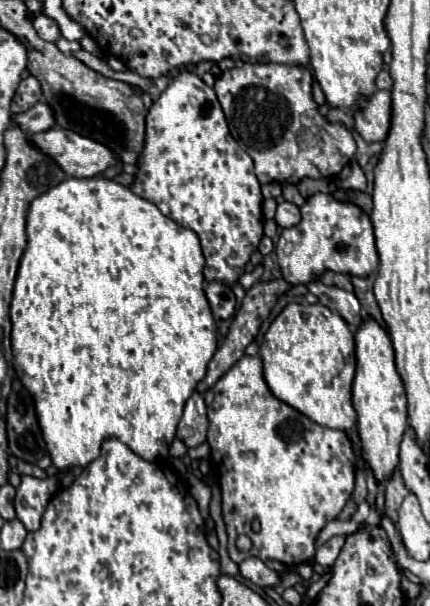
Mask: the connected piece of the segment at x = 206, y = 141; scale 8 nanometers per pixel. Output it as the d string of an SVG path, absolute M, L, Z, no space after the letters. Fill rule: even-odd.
M182 70L172 80L172 84L168 84L162 96L150 106L146 116L146 146L142 158L138 160L138 168L140 172L136 174L132 192L156 204L164 216L170 216L180 226L190 228L198 234L206 258L204 278L208 282L218 280L230 286L232 282L238 282L246 262L250 260L250 254L258 248L260 238L264 236L262 194L260 184L254 176L252 158L230 136L224 112L214 90L206 86L200 76Z

